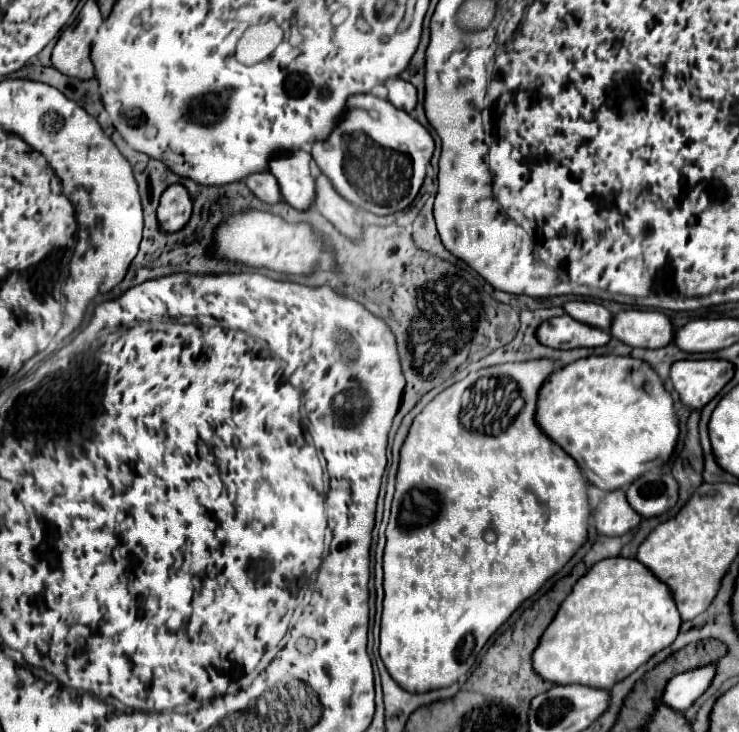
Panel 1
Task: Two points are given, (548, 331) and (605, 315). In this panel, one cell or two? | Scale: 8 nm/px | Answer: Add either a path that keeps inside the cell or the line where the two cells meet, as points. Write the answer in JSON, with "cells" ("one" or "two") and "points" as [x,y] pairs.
{"cells":"two","points":[[564,313],[567,313],[571,318],[579,322],[584,322],[607,331]]}

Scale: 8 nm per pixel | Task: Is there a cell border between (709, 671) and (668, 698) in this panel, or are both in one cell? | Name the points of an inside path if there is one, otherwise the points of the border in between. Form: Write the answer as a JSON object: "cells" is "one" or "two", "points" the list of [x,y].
{"cells":"one","points":[[671,695]]}

